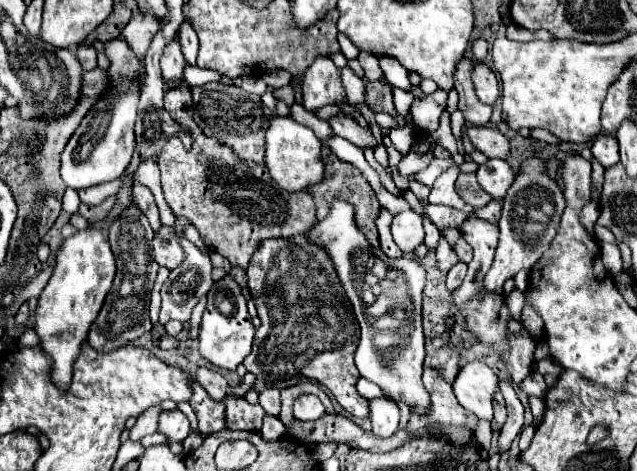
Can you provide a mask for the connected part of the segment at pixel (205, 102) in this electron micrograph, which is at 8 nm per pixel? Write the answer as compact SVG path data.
M206 83L202 87L192 87L190 91L194 97L194 121L204 135L228 145L244 161L264 163L264 135L274 113L262 103L260 95L246 93L238 87L226 87L222 83Z

